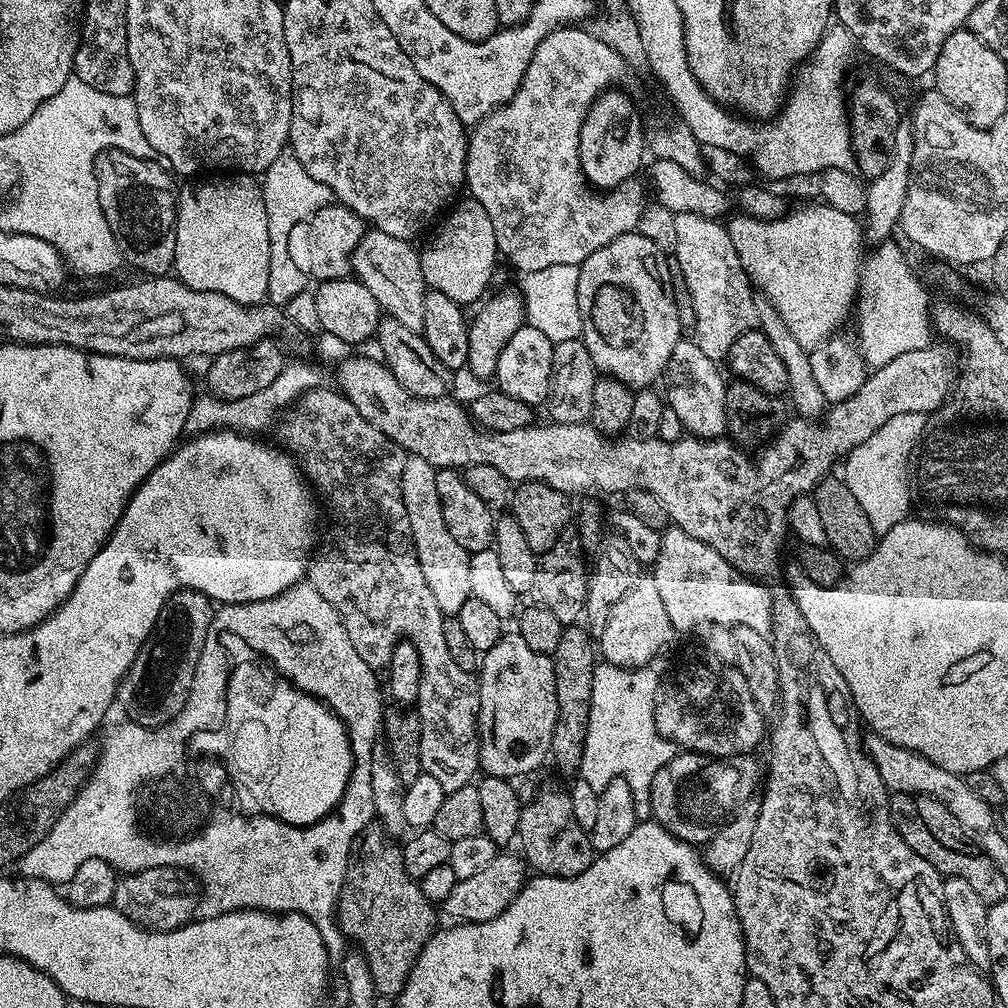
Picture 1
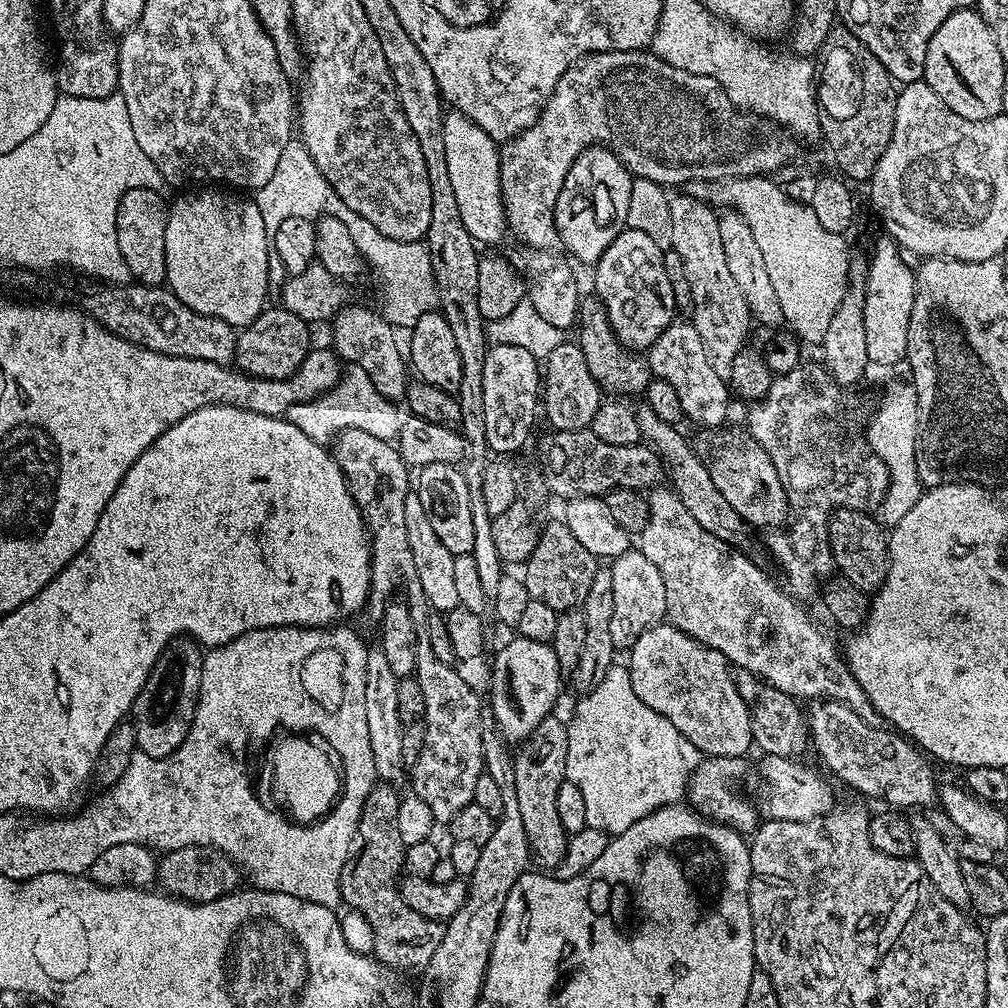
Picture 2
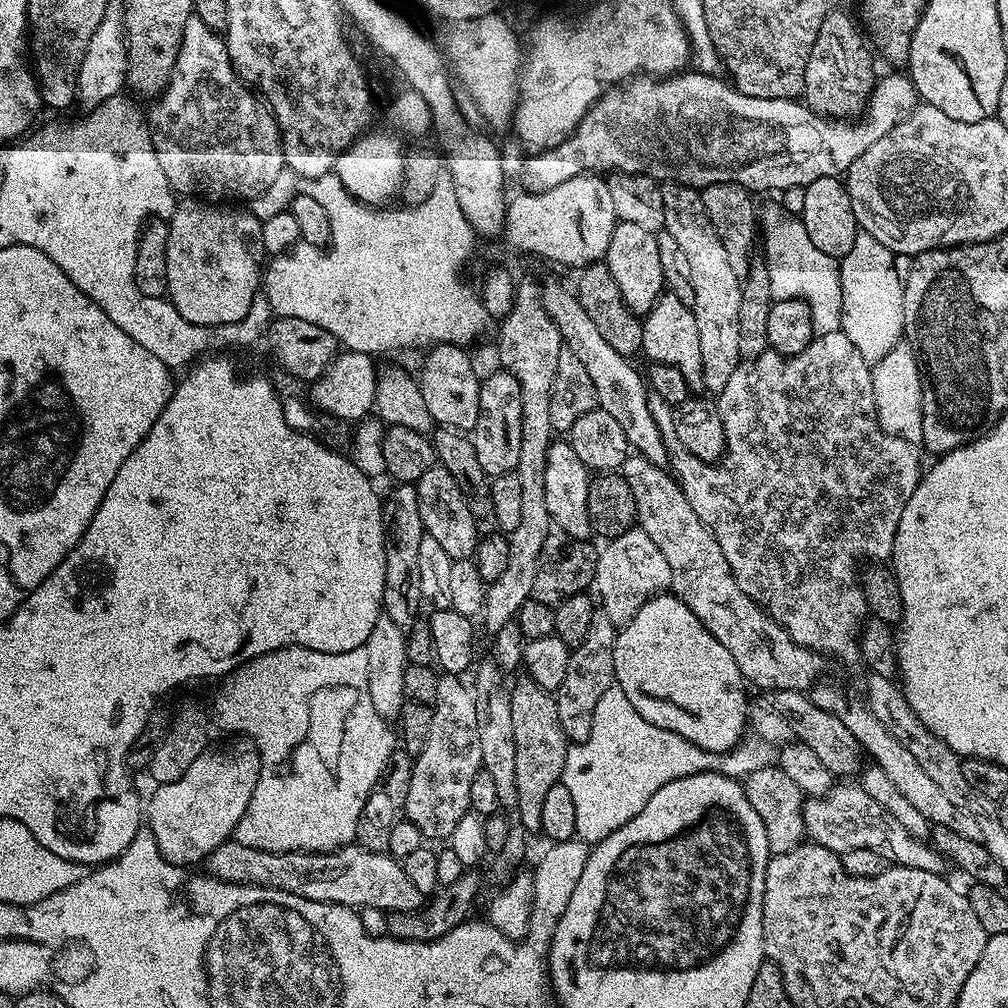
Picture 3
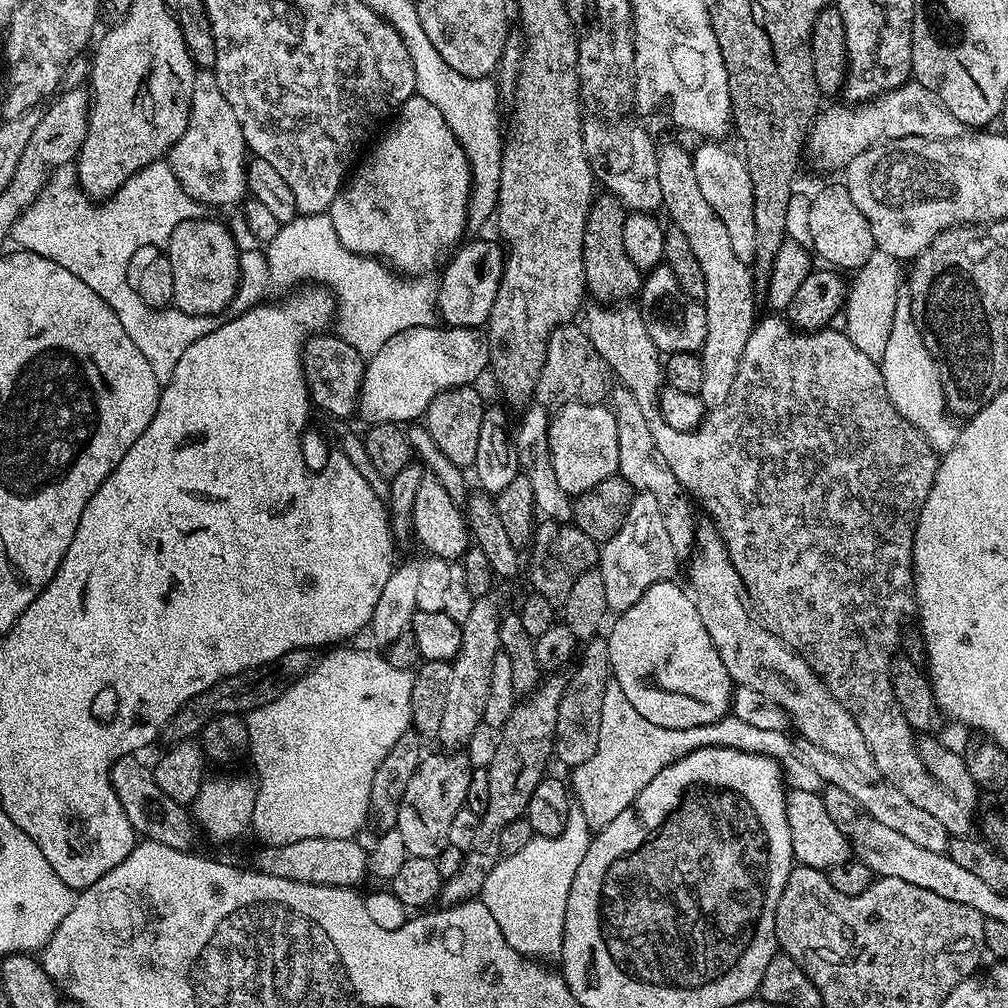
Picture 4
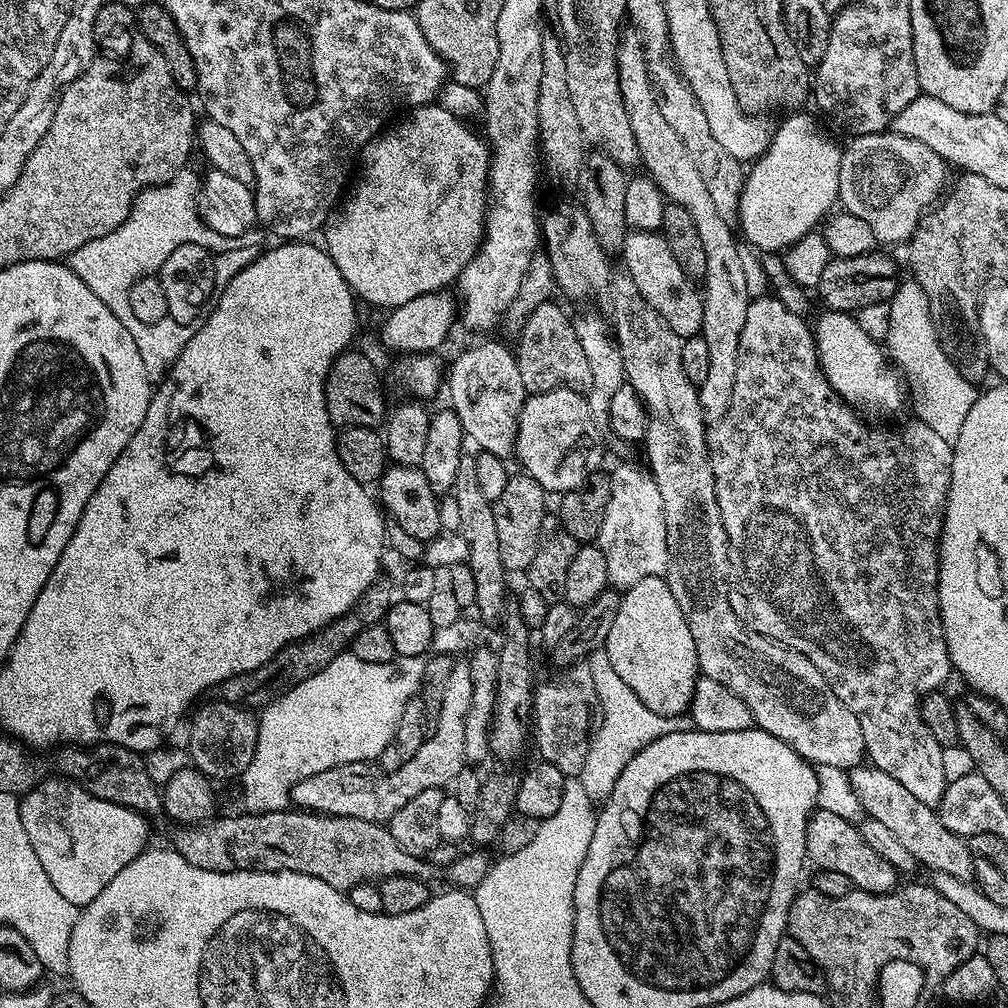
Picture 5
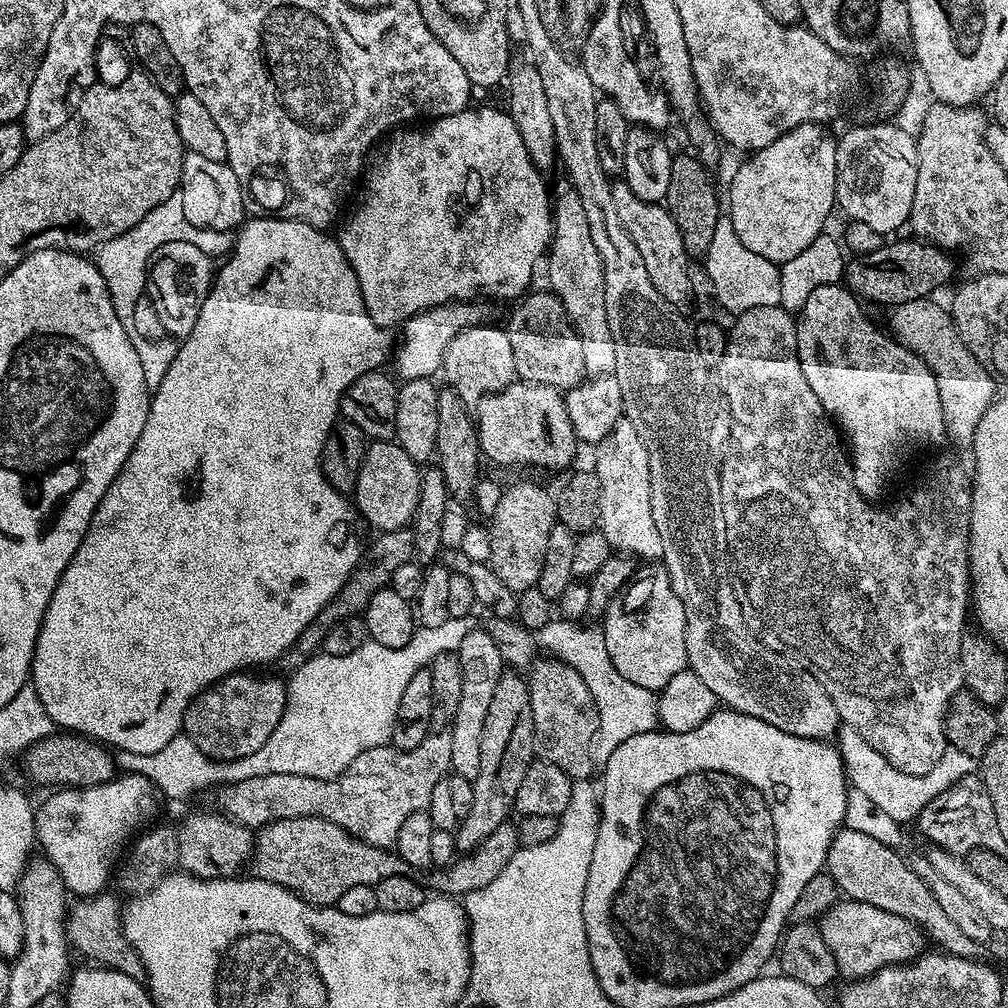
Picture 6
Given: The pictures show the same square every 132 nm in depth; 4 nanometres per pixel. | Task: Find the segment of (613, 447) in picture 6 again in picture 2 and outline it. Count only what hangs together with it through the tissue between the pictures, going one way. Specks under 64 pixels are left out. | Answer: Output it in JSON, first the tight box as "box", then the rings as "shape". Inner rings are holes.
{"box":[610,550,667,650],"shape":[[[638,550],[617,556],[611,561],[610,571],[614,586],[614,619],[610,621],[610,638],[614,638],[617,650],[628,650],[639,636],[646,634],[646,630],[667,617],[666,585],[662,582],[658,566]]]}

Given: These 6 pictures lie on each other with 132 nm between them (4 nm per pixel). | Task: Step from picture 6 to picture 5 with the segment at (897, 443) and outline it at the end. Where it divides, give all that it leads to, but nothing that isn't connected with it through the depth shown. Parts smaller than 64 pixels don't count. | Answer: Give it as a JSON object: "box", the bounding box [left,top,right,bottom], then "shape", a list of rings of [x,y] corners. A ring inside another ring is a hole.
{"box":[814,311,906,416],"shape":[[[821,311],[821,316],[814,320],[814,335],[816,338],[816,353],[820,359],[820,368],[830,382],[832,389],[861,413],[882,412],[892,416],[900,407],[906,404],[906,381],[899,368],[886,355],[885,349],[866,330],[862,330],[859,319],[850,312]]]}

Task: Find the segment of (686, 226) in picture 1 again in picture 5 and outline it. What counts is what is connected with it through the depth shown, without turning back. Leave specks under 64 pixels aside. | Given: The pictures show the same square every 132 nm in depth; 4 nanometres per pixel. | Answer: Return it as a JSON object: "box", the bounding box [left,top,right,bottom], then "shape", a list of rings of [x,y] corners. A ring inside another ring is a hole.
{"box":[616,31,750,422],"shape":[[[635,31],[623,33],[616,57],[622,102],[626,102],[626,110],[630,114],[630,130],[634,130],[640,147],[640,164],[648,167],[645,168],[647,175],[664,191],[671,203],[686,206],[690,218],[694,218],[694,226],[698,226],[702,246],[706,246],[706,278],[702,282],[704,321],[700,331],[710,349],[710,370],[706,374],[706,382],[698,386],[698,391],[700,409],[709,421],[715,422],[726,415],[732,404],[738,374],[738,338],[742,338],[742,326],[746,326],[746,310],[750,303],[739,258],[741,245],[736,242],[738,236],[733,225],[727,224],[722,214],[718,214],[718,206],[714,206],[706,191],[706,182],[702,182],[702,174],[698,174],[698,166],[694,166],[690,150],[686,150],[682,138],[678,138],[678,130],[671,128],[662,110],[658,110],[656,91],[652,89],[652,79],[648,76],[648,57],[644,55],[644,45]]]}

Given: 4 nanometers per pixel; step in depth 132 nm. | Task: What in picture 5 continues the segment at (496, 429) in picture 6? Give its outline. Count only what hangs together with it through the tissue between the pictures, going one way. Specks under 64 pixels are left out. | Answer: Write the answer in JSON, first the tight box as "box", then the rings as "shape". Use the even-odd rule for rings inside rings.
{"box":[514,388,604,494],"shape":[[[555,388],[549,392],[537,392],[529,395],[524,402],[524,409],[516,431],[516,446],[514,456],[520,459],[523,471],[534,482],[544,487],[545,493],[563,494],[582,487],[591,476],[597,475],[600,463],[604,460],[604,440],[600,437],[600,428],[588,409],[583,395],[569,388]]]}

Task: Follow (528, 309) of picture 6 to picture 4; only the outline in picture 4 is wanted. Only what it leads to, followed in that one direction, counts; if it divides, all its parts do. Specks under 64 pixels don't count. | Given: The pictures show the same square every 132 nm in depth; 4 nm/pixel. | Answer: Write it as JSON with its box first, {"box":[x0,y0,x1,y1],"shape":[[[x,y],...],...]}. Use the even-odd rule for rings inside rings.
{"box":[535,323,610,406],"shape":[[[579,323],[560,324],[548,336],[546,360],[538,374],[535,403],[545,406],[562,404],[599,404],[609,395],[610,383],[604,359],[594,350],[588,335]]]}

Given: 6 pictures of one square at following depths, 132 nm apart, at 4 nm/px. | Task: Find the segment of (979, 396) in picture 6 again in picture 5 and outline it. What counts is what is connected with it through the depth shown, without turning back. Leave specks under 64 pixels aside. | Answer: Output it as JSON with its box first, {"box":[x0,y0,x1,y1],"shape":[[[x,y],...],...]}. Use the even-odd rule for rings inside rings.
{"box":[886,278,978,442],"shape":[[[914,278],[905,279],[898,290],[892,295],[890,301],[892,317],[890,318],[890,330],[886,337],[886,352],[900,369],[905,381],[907,391],[910,393],[910,408],[914,411],[915,419],[921,420],[930,430],[936,431],[941,438],[955,442],[962,430],[962,422],[966,422],[966,414],[970,414],[970,406],[974,406],[978,395],[978,388],[973,381],[962,378],[958,366],[946,354],[946,350],[940,344],[936,333],[936,323],[930,314],[930,302],[926,302],[926,290]]]}

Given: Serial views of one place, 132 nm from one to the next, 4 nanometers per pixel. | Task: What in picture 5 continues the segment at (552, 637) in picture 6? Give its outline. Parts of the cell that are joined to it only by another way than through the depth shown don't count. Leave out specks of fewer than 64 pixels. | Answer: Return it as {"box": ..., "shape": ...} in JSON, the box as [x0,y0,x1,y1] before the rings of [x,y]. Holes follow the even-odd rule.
{"box":[578,651,694,802],"shape":[[[596,651],[588,656],[586,663],[590,666],[590,674],[594,674],[594,690],[598,690],[600,729],[592,740],[590,754],[586,754],[586,766],[582,766],[578,778],[593,802],[603,802],[614,790],[622,770],[626,770],[640,749],[650,746],[650,742],[666,734],[693,731],[694,725],[691,715],[663,716],[649,710],[642,698],[638,698],[638,694],[634,694],[634,690],[630,690],[622,678],[618,678],[614,666],[610,666],[607,651]]]}

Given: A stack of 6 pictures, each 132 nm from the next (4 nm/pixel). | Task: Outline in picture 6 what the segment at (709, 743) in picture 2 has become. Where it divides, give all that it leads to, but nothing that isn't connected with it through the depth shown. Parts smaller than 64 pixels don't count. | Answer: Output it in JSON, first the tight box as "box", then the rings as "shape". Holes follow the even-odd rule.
{"box":[602,566,688,693],"shape":[[[656,566],[653,572],[641,571],[624,591],[613,599],[602,617],[602,643],[614,662],[614,670],[622,678],[630,678],[638,686],[659,693],[674,678],[688,668],[686,654],[686,614],[678,594],[674,594],[668,569]]]}

